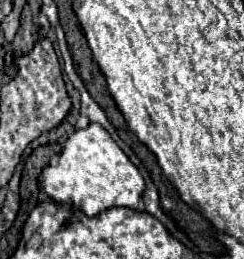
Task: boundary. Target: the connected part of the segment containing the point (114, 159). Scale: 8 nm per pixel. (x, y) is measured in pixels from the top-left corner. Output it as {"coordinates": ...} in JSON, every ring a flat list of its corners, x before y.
{"coordinates":[[91,123,67,139,57,167,43,169,43,189,57,203,73,203,87,217,95,217,113,207,137,209,145,181,111,135,99,123]]}

